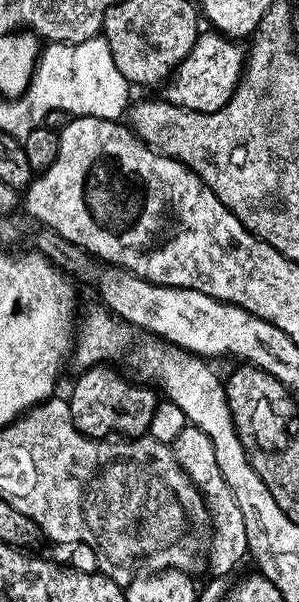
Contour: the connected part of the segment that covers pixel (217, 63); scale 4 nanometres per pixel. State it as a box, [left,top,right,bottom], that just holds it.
[163,30,246,112]

